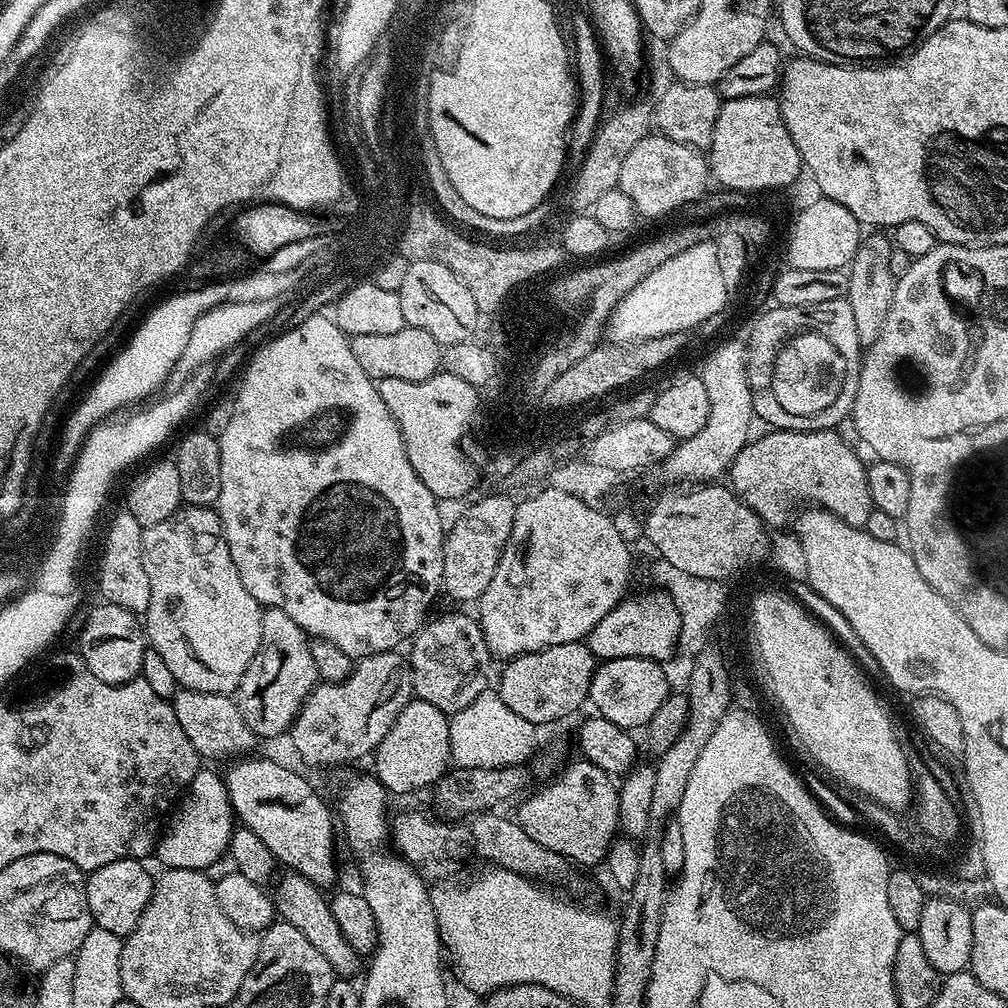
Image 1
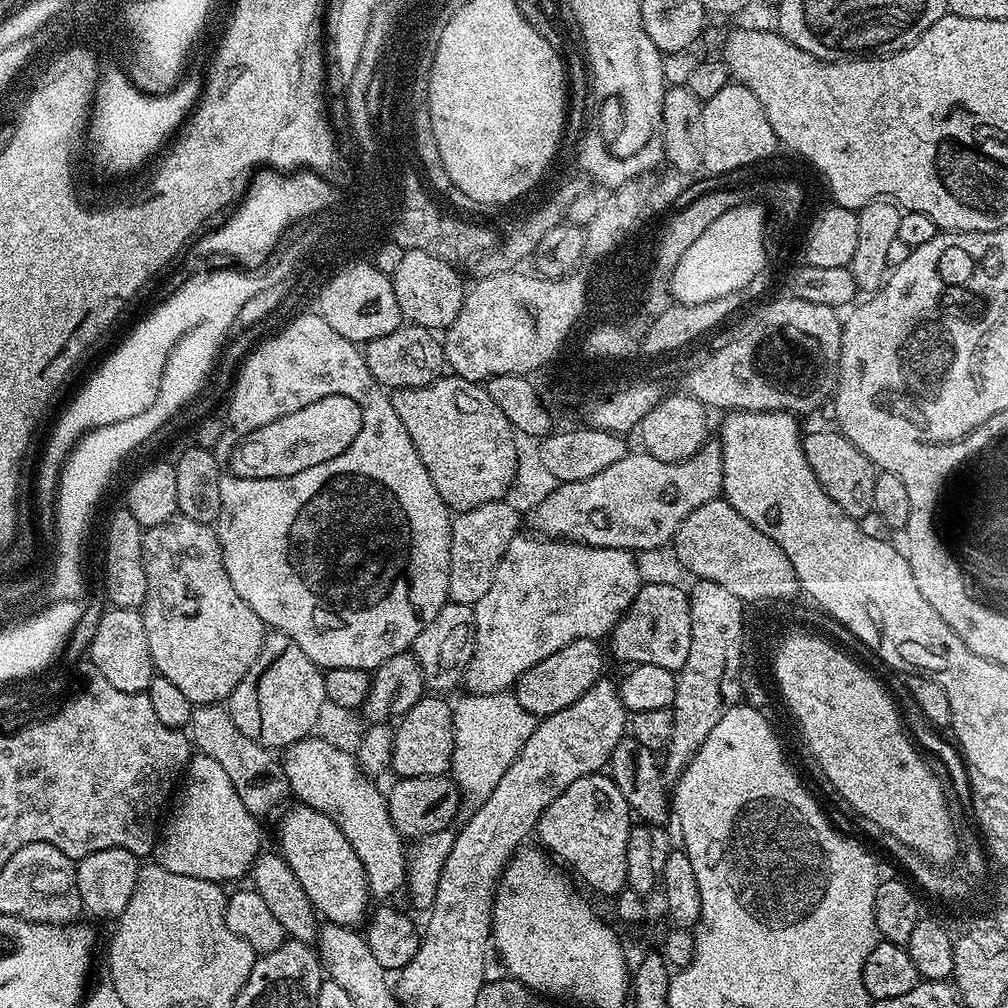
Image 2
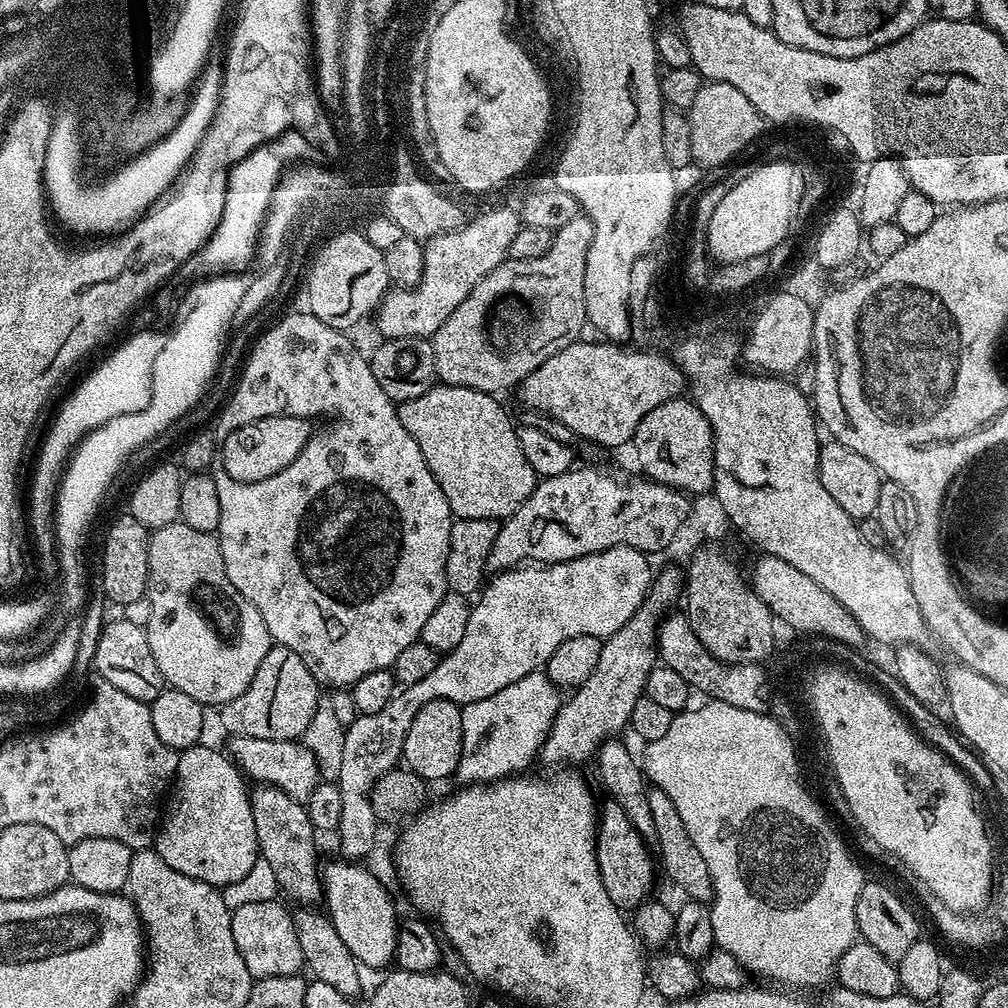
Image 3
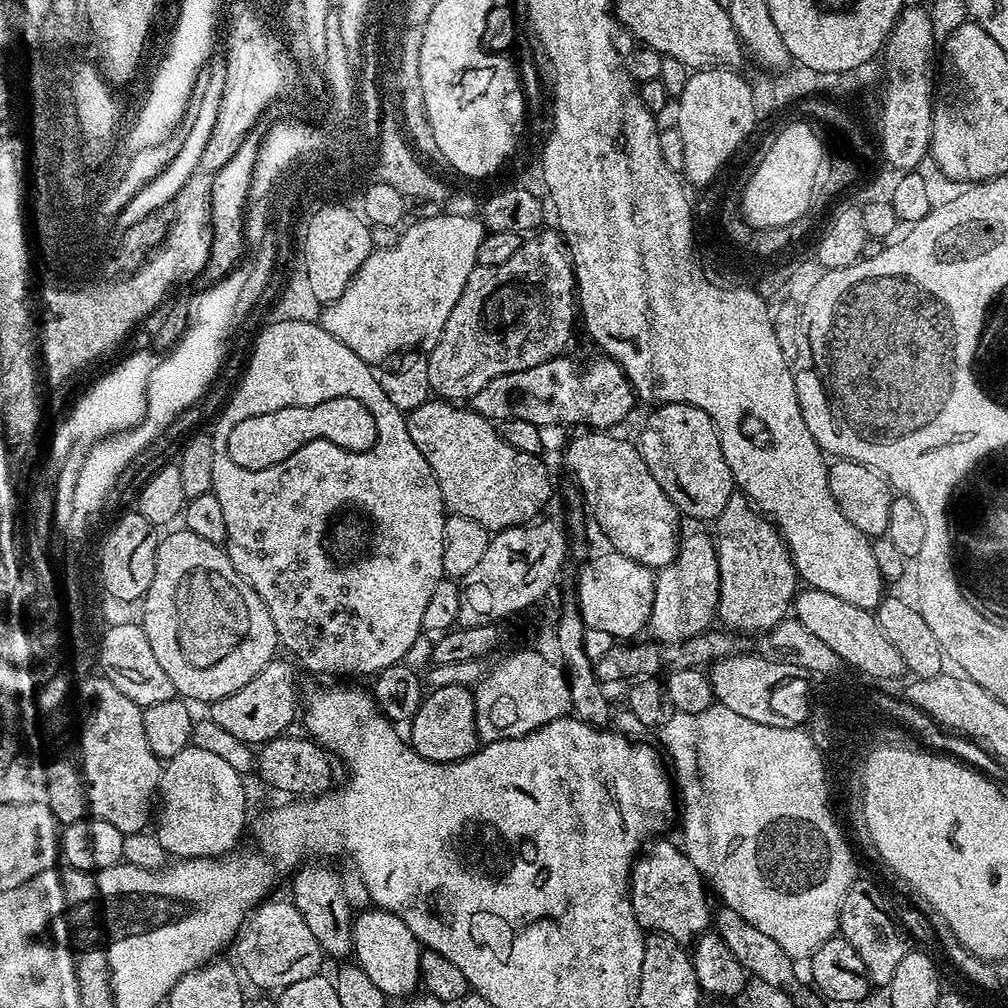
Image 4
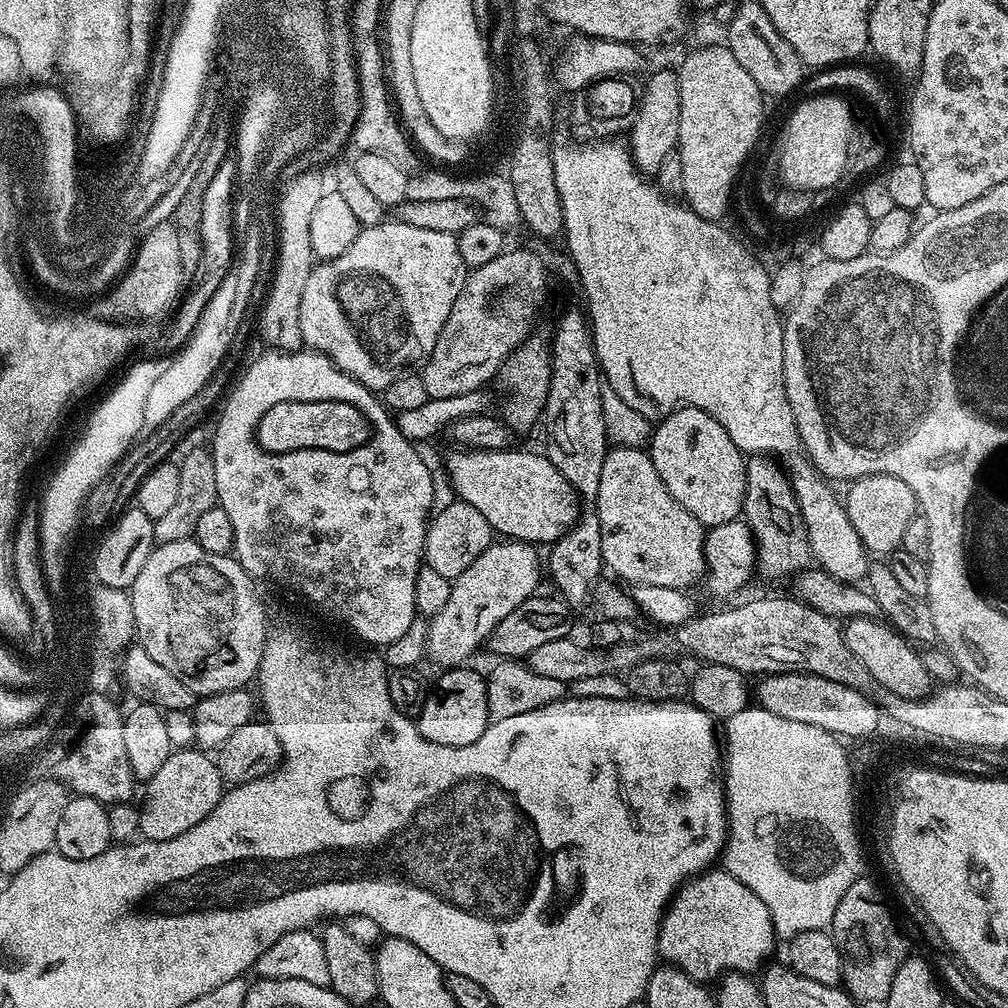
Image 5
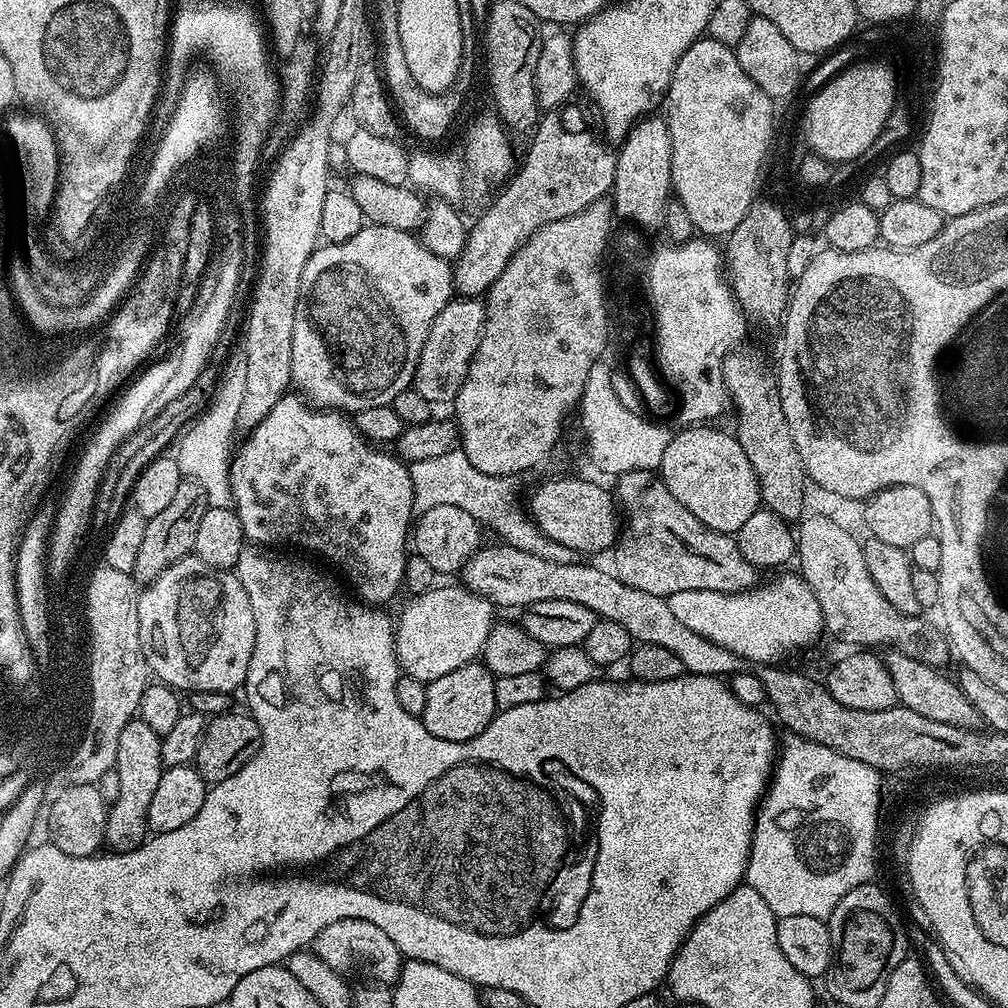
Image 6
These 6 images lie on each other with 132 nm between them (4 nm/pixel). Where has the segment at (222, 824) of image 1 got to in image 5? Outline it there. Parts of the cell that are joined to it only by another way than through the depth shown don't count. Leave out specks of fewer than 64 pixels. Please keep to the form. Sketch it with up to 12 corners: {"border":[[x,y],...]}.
{"border":[[174,750],[146,782],[140,836],[198,826],[226,791],[204,750]]}

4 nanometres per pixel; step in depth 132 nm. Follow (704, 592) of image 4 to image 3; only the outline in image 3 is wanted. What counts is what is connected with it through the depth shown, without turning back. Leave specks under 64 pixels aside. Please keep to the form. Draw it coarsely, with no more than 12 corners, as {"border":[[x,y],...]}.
{"border":[[657,573],[561,703],[541,761],[591,761],[629,727],[658,664],[659,618],[683,586]]}

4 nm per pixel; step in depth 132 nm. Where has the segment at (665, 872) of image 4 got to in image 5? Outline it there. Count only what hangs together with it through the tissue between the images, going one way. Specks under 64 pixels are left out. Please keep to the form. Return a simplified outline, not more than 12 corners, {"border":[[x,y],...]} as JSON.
{"border":[[729,872],[681,884],[660,923],[665,965],[695,980],[755,973],[778,937]]}

